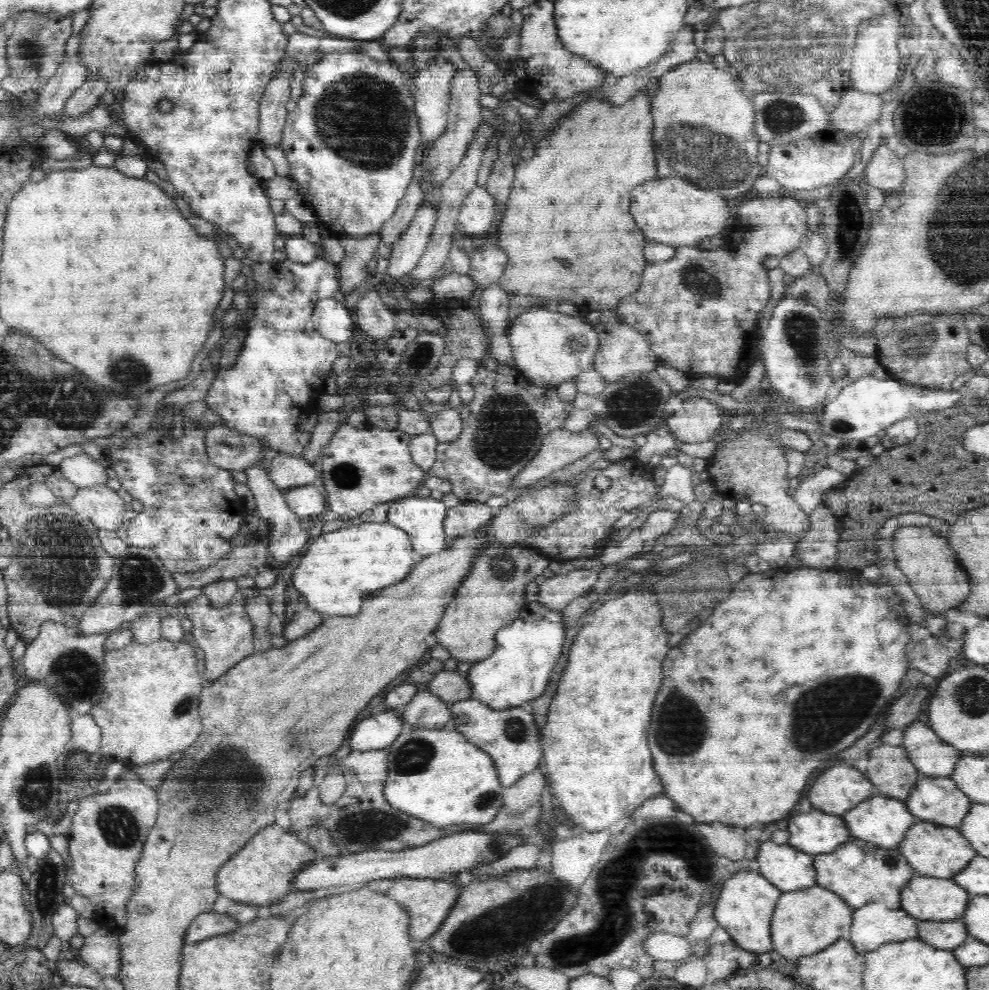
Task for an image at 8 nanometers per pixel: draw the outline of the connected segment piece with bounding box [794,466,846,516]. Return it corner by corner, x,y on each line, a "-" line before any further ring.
824,467
817,473
808,473
801,478
794,497
800,504
799,507
810,516
816,508
823,505
822,496
828,488
836,487
846,478
838,470

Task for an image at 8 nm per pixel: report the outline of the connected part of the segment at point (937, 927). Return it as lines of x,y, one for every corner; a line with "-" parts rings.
962,918
948,921
920,921
917,936
930,946
950,951
970,939

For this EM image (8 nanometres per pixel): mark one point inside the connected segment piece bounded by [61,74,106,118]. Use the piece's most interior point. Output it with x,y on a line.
91,90

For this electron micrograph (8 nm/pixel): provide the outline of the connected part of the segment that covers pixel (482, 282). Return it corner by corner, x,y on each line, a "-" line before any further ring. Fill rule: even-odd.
484,241
471,255
468,277
477,284
479,291
499,283
503,276
508,257
497,247
497,243

